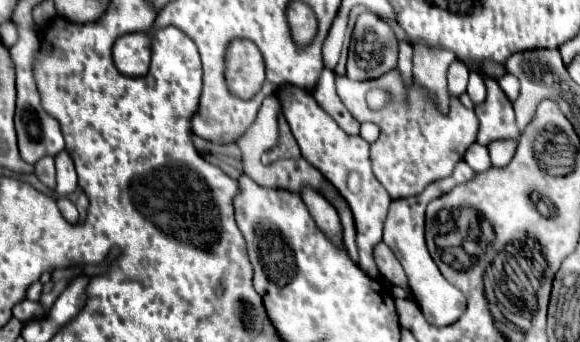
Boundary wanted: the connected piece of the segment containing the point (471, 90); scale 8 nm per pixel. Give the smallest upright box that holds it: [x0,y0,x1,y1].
[468,70,486,104]

